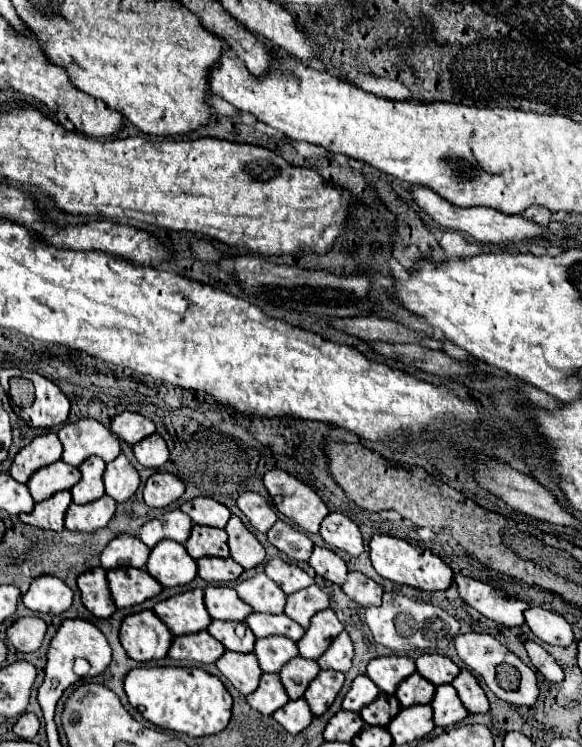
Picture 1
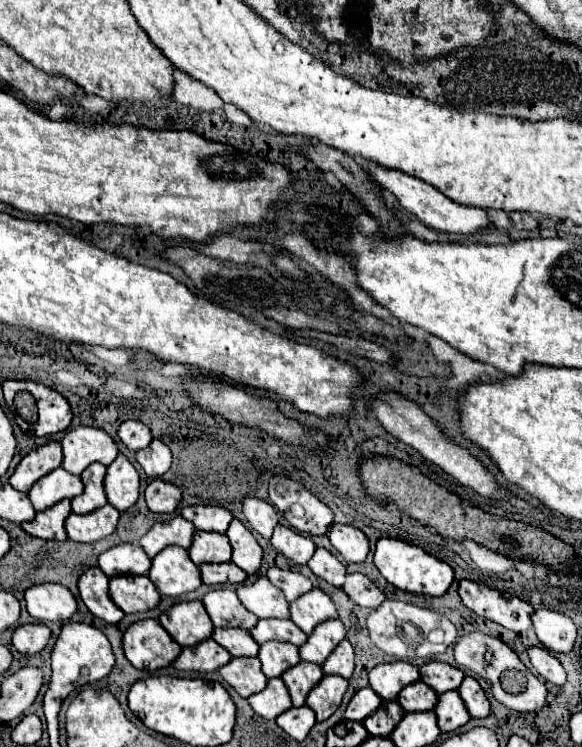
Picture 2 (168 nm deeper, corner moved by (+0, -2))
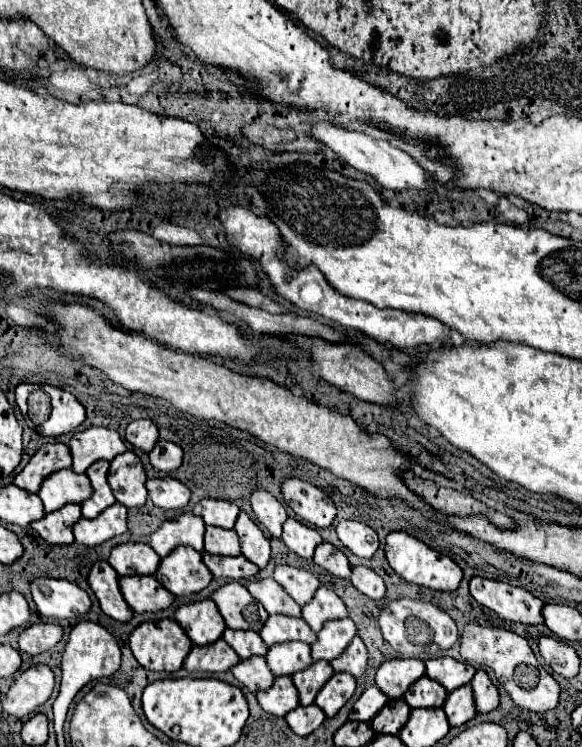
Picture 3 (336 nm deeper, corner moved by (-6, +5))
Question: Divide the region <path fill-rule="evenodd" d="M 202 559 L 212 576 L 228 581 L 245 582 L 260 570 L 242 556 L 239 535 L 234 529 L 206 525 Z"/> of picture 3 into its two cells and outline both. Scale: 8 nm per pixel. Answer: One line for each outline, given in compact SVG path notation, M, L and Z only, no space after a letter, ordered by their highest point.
M206 525L204 552L218 556L242 555L237 531Z
M202 553L203 563L215 578L225 578L228 581L250 580L259 573L257 565L244 556L218 556Z

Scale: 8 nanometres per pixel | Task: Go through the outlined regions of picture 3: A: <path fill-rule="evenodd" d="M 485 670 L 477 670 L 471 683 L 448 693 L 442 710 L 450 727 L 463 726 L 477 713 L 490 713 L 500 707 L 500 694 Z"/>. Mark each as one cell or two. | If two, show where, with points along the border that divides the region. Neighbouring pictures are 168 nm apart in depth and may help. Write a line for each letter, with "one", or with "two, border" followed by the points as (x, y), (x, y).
A: two, border (471, 683), (474, 706), (477, 712)

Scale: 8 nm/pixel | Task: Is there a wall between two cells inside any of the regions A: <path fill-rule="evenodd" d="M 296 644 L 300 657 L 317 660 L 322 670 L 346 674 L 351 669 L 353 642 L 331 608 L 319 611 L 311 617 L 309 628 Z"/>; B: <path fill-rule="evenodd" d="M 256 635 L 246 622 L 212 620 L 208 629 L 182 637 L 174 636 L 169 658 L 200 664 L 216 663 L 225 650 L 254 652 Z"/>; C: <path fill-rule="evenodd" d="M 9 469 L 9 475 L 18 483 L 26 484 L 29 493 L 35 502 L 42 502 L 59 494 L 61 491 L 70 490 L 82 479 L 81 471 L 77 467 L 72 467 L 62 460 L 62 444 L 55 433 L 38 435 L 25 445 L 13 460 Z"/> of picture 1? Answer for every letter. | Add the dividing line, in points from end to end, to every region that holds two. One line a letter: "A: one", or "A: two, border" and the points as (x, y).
A: two, border (343, 631), (328, 645), (317, 659)
B: two, border (205, 630), (216, 639), (226, 649)
C: two, border (61, 460), (59, 459), (39, 468), (28, 479), (26, 484)

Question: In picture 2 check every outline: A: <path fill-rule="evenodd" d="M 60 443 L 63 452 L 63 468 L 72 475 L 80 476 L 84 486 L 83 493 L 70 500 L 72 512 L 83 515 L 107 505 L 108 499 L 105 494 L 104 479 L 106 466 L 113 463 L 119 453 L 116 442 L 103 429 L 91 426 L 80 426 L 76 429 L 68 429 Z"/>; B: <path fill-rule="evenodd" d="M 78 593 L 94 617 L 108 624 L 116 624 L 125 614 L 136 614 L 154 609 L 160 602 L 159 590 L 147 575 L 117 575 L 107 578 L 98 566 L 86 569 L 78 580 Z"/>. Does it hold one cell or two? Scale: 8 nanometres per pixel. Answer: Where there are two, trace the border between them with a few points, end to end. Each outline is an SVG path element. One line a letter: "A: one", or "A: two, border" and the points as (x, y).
A: two, border (106, 465), (97, 461), (91, 462), (80, 475)
B: two, border (110, 578), (108, 580), (110, 598), (126, 613)

